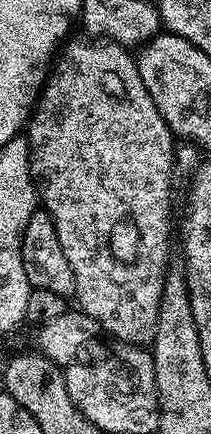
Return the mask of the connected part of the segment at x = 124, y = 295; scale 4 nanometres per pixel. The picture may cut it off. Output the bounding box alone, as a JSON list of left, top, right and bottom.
[27,39,175,346]

